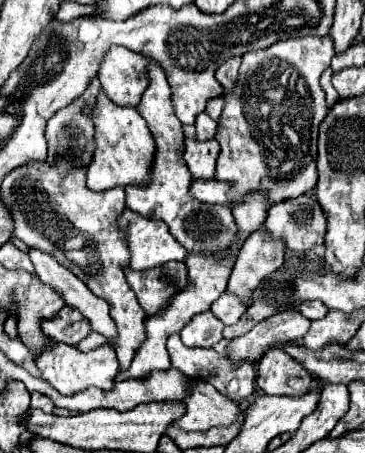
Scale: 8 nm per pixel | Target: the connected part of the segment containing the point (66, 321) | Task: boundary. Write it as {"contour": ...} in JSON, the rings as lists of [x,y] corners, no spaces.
{"contour":[[[66,305],[60,313],[56,313],[56,317],[42,321],[42,331],[54,341],[76,345],[88,335],[88,321],[82,313]]]}

